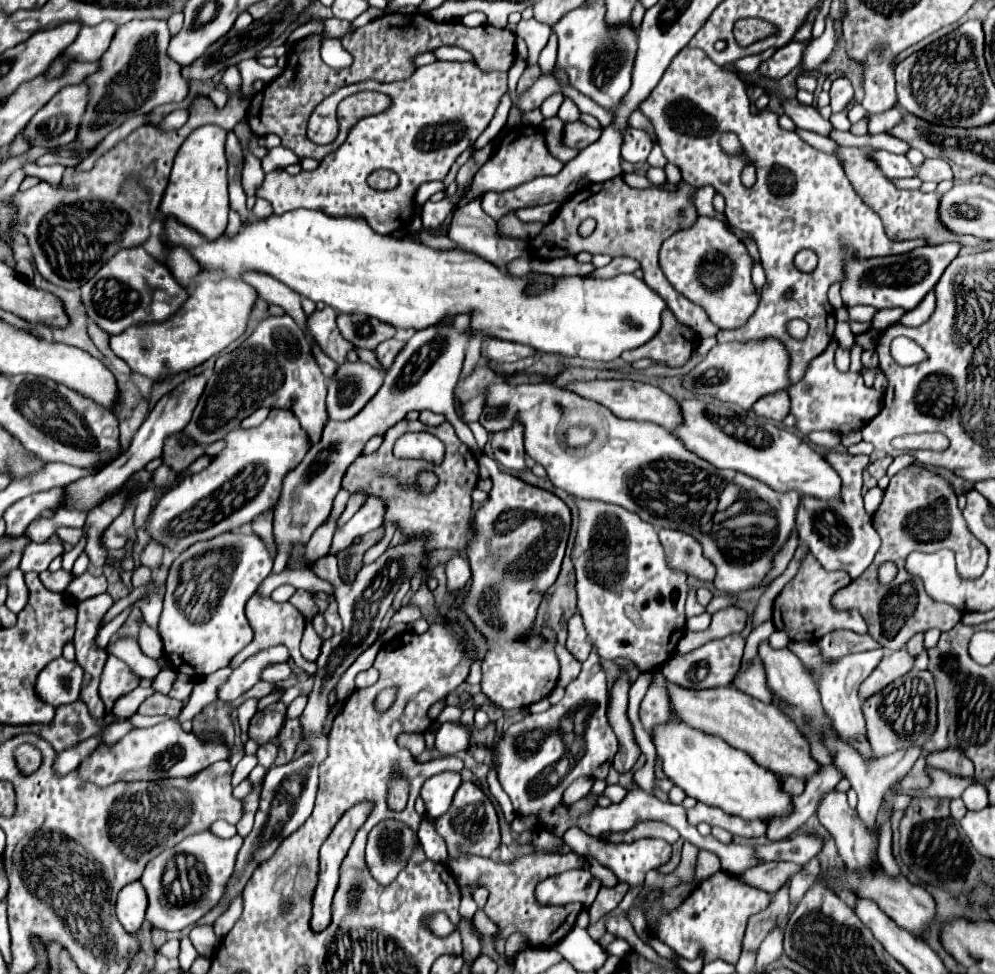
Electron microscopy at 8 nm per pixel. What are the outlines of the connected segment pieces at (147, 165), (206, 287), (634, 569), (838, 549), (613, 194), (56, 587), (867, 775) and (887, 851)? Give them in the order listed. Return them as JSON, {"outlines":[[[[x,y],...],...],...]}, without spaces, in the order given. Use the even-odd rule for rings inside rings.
{"outlines":[[[[230,94],[226,106],[218,110],[210,98],[198,96],[190,106],[188,122],[180,130],[160,132],[154,126],[136,128],[126,140],[120,140],[112,150],[102,154],[92,170],[76,172],[74,168],[66,168],[60,190],[40,182],[26,192],[16,192],[12,204],[18,208],[18,222],[14,228],[28,238],[38,272],[60,288],[76,290],[116,252],[144,244],[182,142],[192,130],[206,124],[232,130],[246,116],[248,104],[248,100]],[[70,186],[76,186],[76,190],[70,190]],[[102,204],[112,208],[102,208]]],[[[224,278],[216,284],[204,280],[194,288],[194,292],[190,292],[184,306],[168,320],[160,324],[130,326],[122,334],[110,336],[110,348],[130,366],[132,372],[160,382],[164,376],[176,376],[204,364],[208,358],[220,354],[228,344],[240,338],[246,330],[246,320],[256,298],[256,290],[242,280]]],[[[576,500],[576,506],[578,532],[574,540],[574,570],[578,610],[584,620],[586,638],[600,658],[626,658],[634,662],[642,672],[652,672],[676,652],[676,646],[686,632],[684,600],[688,592],[688,576],[686,572],[672,570],[668,566],[656,528],[634,512],[600,500]]],[[[824,450],[824,460],[832,464],[832,468],[842,478],[842,494],[840,498],[814,498],[800,496],[800,506],[796,510],[796,530],[800,542],[804,542],[824,570],[844,570],[850,578],[858,578],[874,560],[874,554],[880,548],[880,536],[872,528],[872,520],[862,504],[862,472],[868,466],[868,456],[852,456],[846,450]]],[[[622,176],[616,180],[608,180],[606,184],[586,184],[582,186],[570,200],[562,204],[554,220],[542,230],[546,234],[544,244],[536,244],[534,240],[530,242],[530,250],[534,256],[542,260],[554,260],[554,258],[564,258],[564,256],[578,256],[580,252],[590,252],[590,254],[608,254],[612,258],[616,256],[630,256],[636,258],[642,264],[644,270],[644,282],[666,302],[666,306],[674,312],[674,316],[686,324],[692,326],[694,332],[698,332],[700,338],[716,336],[718,328],[710,322],[708,314],[698,308],[694,302],[678,294],[672,284],[666,280],[660,264],[658,264],[658,252],[660,246],[666,238],[670,238],[676,230],[688,228],[696,222],[698,214],[692,206],[692,196],[694,188],[680,182],[678,192],[664,192],[658,188],[648,188],[648,190],[638,190],[630,188]],[[594,218],[596,220],[596,230],[588,236],[582,238],[578,234],[578,226],[582,220]]],[[[44,570],[44,572],[40,572],[40,580],[42,580],[42,584],[50,590],[50,592],[64,592],[66,590],[66,586],[70,584],[70,580],[72,580],[72,574],[70,572],[62,572],[62,570],[58,570],[58,572],[48,572],[48,570]]],[[[834,730],[828,732],[828,748],[832,750],[834,754],[834,760],[836,760],[836,766],[840,770],[846,772],[846,778],[850,780],[852,788],[856,790],[858,794],[858,806],[856,806],[856,812],[860,816],[860,820],[864,822],[864,826],[868,828],[868,832],[874,832],[876,828],[876,814],[878,814],[878,808],[880,808],[880,800],[884,796],[884,792],[890,788],[890,784],[894,784],[896,780],[900,780],[902,776],[906,776],[912,768],[912,764],[920,758],[922,754],[922,748],[920,746],[912,746],[912,748],[904,748],[904,750],[898,750],[894,754],[888,754],[884,758],[872,758],[868,762],[864,762],[860,758],[860,754],[856,754],[856,750],[848,748],[842,740],[838,740],[834,736]]],[[[884,822],[878,828],[878,848],[876,848],[876,854],[878,854],[880,864],[886,868],[886,872],[900,874],[898,864],[896,864],[896,860],[892,856],[892,830],[890,830],[890,822]]]]}

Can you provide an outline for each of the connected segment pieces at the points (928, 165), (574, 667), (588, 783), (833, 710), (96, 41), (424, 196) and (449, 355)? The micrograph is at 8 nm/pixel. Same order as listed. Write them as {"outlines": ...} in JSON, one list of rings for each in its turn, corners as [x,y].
{"outlines":[[[[926,160],[920,168],[916,168],[920,180],[932,180],[942,182],[946,178],[952,178],[952,170],[946,160]]],[[[556,646],[556,656],[558,656],[558,660],[560,660],[560,668],[562,668],[562,680],[558,682],[562,688],[568,684],[568,682],[572,682],[578,674],[580,674],[580,662],[566,650],[566,646]]],[[[580,778],[580,780],[576,780],[576,782],[564,792],[564,802],[568,802],[568,804],[578,802],[580,798],[584,798],[586,794],[592,792],[592,784],[594,784],[594,778]]],[[[790,642],[788,648],[800,656],[800,660],[804,662],[804,666],[816,676],[818,682],[818,690],[820,690],[820,698],[822,698],[822,706],[824,710],[828,710],[828,716],[834,722],[834,728],[842,734],[842,736],[866,736],[864,732],[864,716],[860,712],[860,698],[858,698],[858,688],[860,684],[866,680],[868,674],[872,674],[872,670],[876,668],[876,664],[882,660],[882,650],[868,650],[868,652],[860,652],[860,654],[848,654],[842,660],[824,660],[822,650],[816,642]]],[[[110,20],[98,26],[84,26],[78,38],[66,48],[68,56],[76,56],[76,60],[100,60],[100,56],[108,50],[116,28],[118,26]]],[[[426,182],[426,184],[422,184],[418,190],[416,190],[416,196],[414,196],[414,200],[416,200],[416,204],[424,204],[434,192],[442,192],[446,186],[442,184],[442,182]]],[[[456,316],[456,328],[442,326],[442,328],[428,328],[416,332],[408,340],[408,348],[404,348],[404,352],[400,352],[394,364],[388,368],[380,392],[364,406],[364,410],[356,414],[352,420],[346,420],[344,424],[336,424],[330,420],[324,428],[322,440],[308,450],[304,460],[292,472],[288,472],[274,512],[274,540],[278,546],[274,574],[280,574],[286,568],[292,548],[296,544],[306,544],[312,532],[326,522],[326,518],[332,512],[332,502],[340,490],[342,476],[348,464],[352,464],[352,460],[362,454],[364,444],[372,436],[384,434],[388,428],[400,422],[406,416],[406,412],[432,410],[446,414],[448,422],[454,424],[460,440],[472,452],[476,452],[476,442],[470,428],[458,422],[454,408],[454,394],[452,394],[462,370],[464,346],[468,342],[468,336],[464,336],[460,328],[468,328],[468,320],[470,316]]]]}

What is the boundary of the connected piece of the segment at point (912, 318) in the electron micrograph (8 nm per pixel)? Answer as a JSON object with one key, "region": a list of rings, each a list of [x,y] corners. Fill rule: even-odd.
{"region":[[[928,292],[928,296],[910,312],[904,312],[902,318],[898,320],[898,324],[904,324],[904,326],[920,326],[928,320],[930,312],[934,308],[934,292]]]}

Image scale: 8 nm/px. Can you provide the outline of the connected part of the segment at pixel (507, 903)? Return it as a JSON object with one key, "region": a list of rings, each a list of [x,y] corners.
{"region":[[[573,851],[564,856],[554,856],[554,853],[533,852],[516,858],[512,864],[492,862],[490,858],[460,858],[456,862],[448,862],[450,870],[454,872],[454,878],[460,886],[480,884],[488,888],[490,898],[486,902],[486,916],[498,924],[500,938],[496,938],[496,950],[498,954],[504,954],[504,940],[512,932],[524,932],[528,940],[532,940],[532,946],[554,946],[558,940],[562,940],[570,928],[574,928],[576,916],[582,910],[582,904],[562,904],[562,906],[544,906],[536,900],[534,890],[536,884],[548,876],[556,876],[560,872],[582,868],[585,859]]]}

